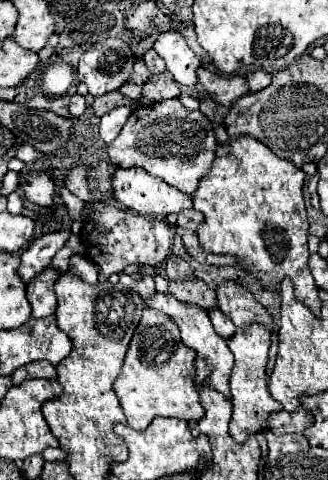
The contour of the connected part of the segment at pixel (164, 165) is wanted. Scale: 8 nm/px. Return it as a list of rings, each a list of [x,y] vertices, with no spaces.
[[[171,99],[151,107],[137,107],[107,151],[117,167],[143,167],[149,175],[191,195],[211,169],[217,147],[213,123],[201,111],[189,111],[179,99]]]

